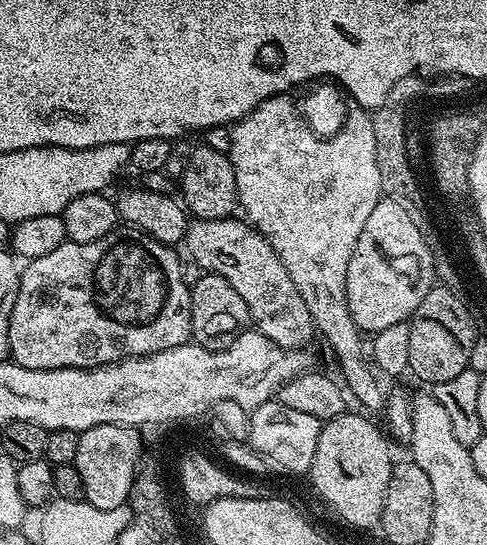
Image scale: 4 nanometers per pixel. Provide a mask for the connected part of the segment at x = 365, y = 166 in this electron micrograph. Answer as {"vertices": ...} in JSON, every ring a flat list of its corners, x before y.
{"vertices":[[289,95,269,97,230,128,231,147,228,154,235,171,239,209,246,213,242,214,249,224,264,235,267,243,271,243,283,267,287,267,287,275,291,275,295,291,303,295,303,303,307,303,307,311,311,311,314,330,325,336,326,343,337,356,337,365,341,368,340,380,352,400,354,397,359,404,380,410,383,390,367,356,366,342,361,342,363,334,349,314,345,286,355,243,359,243,359,235,363,235,363,226,367,224,371,211,375,211,375,203,383,200,375,137,369,137,369,129,361,129,361,125,357,125,357,129,343,125,333,137,322,139,308,128,291,98]]}

